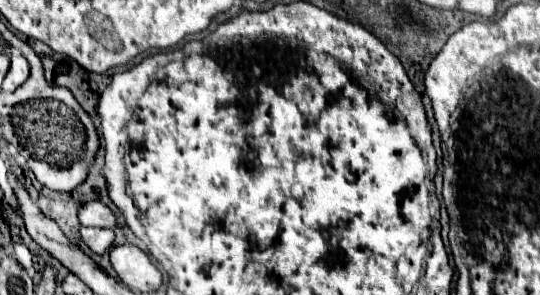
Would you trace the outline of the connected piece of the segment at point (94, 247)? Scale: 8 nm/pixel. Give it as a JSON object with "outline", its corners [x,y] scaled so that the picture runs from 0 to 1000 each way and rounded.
{"outline":[[[148,769],[152,817],[174,858],[193,858],[211,824],[211,776],[178,776],[178,769]]]}

